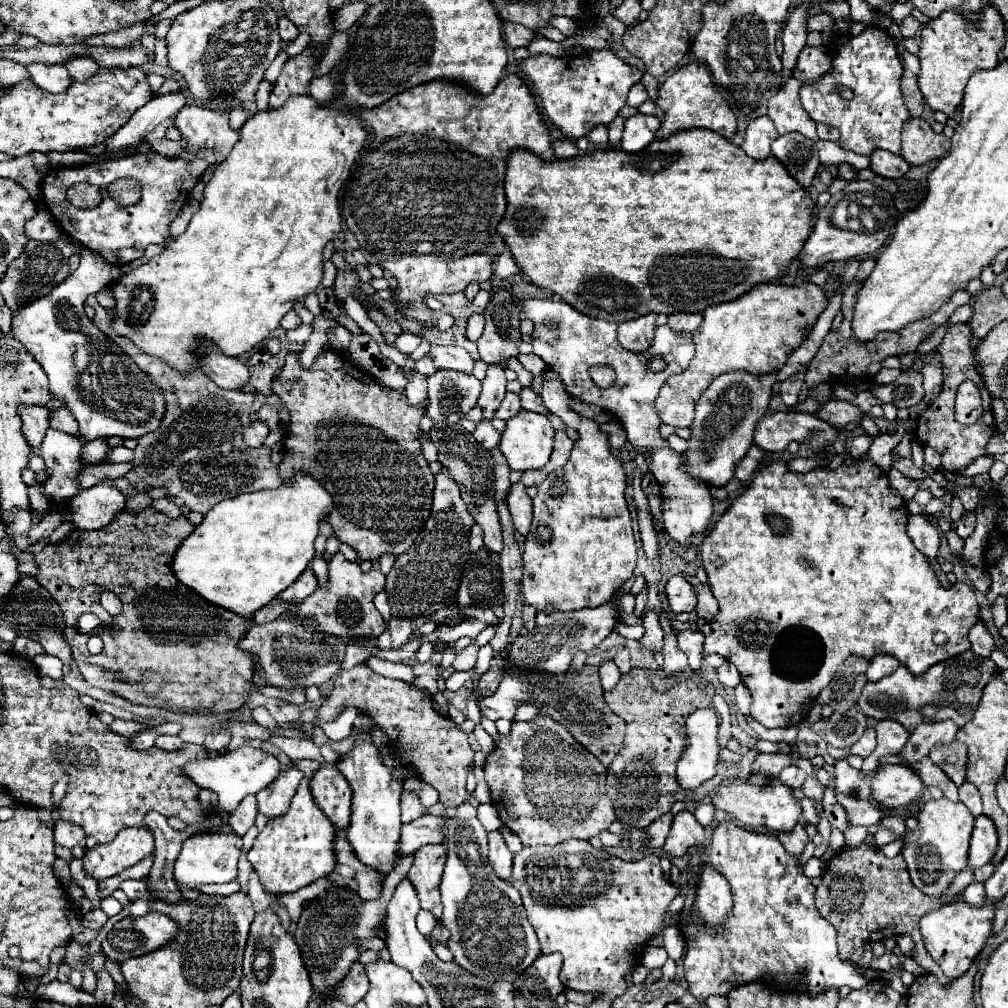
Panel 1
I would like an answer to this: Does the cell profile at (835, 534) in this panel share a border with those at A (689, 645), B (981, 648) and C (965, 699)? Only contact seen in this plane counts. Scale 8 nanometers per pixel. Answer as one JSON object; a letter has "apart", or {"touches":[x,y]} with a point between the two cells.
{"A":{"touches":[701,648]},"B":{"touches":[968,632]},"C":{"touches":[931,666]}}

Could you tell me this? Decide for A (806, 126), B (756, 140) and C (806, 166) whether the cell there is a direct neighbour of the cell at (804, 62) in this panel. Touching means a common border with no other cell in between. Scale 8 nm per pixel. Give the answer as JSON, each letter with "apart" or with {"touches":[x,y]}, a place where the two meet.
{"A":{"touches":[796,78]},"B":"apart","C":"apart"}

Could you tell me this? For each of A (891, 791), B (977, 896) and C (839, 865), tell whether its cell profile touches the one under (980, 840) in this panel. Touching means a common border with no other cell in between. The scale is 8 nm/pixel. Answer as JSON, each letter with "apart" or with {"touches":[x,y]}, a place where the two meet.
{"A":"apart","B":"apart","C":{"touches":[980,866]}}

